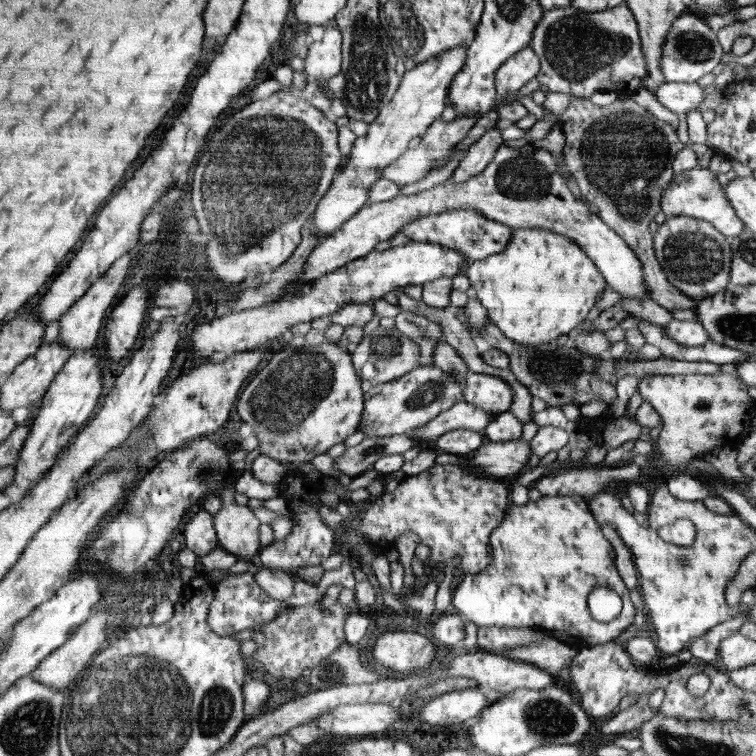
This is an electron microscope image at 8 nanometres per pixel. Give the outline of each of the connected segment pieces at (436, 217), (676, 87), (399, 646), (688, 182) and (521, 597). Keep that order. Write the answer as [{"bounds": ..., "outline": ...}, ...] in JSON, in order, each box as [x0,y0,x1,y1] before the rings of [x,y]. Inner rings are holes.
[{"bounds":[402,209,512,266],"outline":[[[452,209],[412,219],[404,225],[402,234],[414,242],[436,243],[456,249],[466,255],[466,263],[470,266],[474,261],[502,252],[512,240],[512,230],[512,227],[486,217],[476,209]]]},{"bounds":[655,82,705,114],"outline":[[[664,82],[655,95],[664,108],[676,114],[696,109],[705,98],[704,90],[697,82]]]},{"bounds":[372,631,437,673],"outline":[[[392,631],[382,634],[374,644],[372,654],[376,658],[378,664],[382,664],[384,668],[390,668],[396,672],[406,672],[406,670],[414,670],[420,673],[422,669],[427,668],[435,659],[437,653],[436,643],[420,633],[410,631]]]},{"bounds":[661,167,744,239],"outline":[[[694,167],[693,169],[675,174],[668,188],[664,190],[661,199],[661,211],[666,217],[688,216],[710,222],[720,234],[731,239],[744,230],[744,222],[736,216],[736,210],[726,199],[722,185],[718,183],[717,175],[710,169]]]},{"bounds":[451,496,636,649],"outline":[[[541,496],[536,501],[529,501],[528,503],[518,505],[512,503],[508,506],[508,514],[504,517],[501,526],[498,526],[494,533],[491,534],[490,545],[492,552],[492,564],[488,565],[488,568],[480,571],[478,574],[465,574],[464,579],[460,584],[451,592],[451,609],[458,612],[465,619],[471,620],[480,628],[492,628],[496,626],[498,628],[508,628],[515,630],[518,628],[534,627],[535,629],[545,632],[547,636],[554,637],[559,641],[570,644],[572,648],[583,649],[588,645],[604,644],[610,641],[614,641],[614,638],[618,638],[630,624],[634,624],[634,614],[636,614],[636,608],[632,606],[632,600],[630,600],[630,592],[628,587],[624,584],[618,569],[616,569],[616,553],[614,547],[601,532],[601,526],[596,521],[595,515],[590,512],[591,508],[588,508],[586,500],[582,496]],[[594,588],[607,588],[618,593],[618,596],[622,599],[623,607],[621,613],[613,621],[608,623],[600,623],[592,618],[590,609],[588,608],[588,595]]]}]

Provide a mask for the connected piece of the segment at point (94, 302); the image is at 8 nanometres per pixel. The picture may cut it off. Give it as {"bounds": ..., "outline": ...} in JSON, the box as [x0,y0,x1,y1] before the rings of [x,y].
{"bounds":[59,253,133,354],"outline":[[[126,253],[124,256],[120,256],[118,260],[111,266],[110,269],[104,274],[103,278],[100,278],[94,285],[84,294],[83,298],[75,303],[68,310],[67,314],[62,314],[59,318],[60,332],[59,336],[62,338],[62,342],[70,348],[71,354],[78,354],[88,350],[88,348],[94,347],[94,342],[98,340],[98,334],[104,326],[104,318],[106,318],[106,310],[112,306],[122,282],[124,282],[124,276],[126,276],[126,270],[128,270],[128,264],[130,264],[130,257],[133,254]]]}

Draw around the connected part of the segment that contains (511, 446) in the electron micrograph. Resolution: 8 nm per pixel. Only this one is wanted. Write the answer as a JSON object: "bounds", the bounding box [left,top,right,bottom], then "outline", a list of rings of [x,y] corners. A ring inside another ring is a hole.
{"bounds":[468,437,531,479],"outline":[[[523,437],[500,443],[486,441],[468,458],[469,466],[482,477],[510,479],[529,464],[531,448]]]}

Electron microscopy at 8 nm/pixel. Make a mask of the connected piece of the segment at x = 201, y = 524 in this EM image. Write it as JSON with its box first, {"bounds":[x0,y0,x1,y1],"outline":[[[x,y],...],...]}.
{"bounds":[180,509,220,557],"outline":[[[200,509],[192,517],[180,536],[181,544],[193,550],[197,557],[204,557],[210,551],[220,548],[213,515],[204,509]]]}

